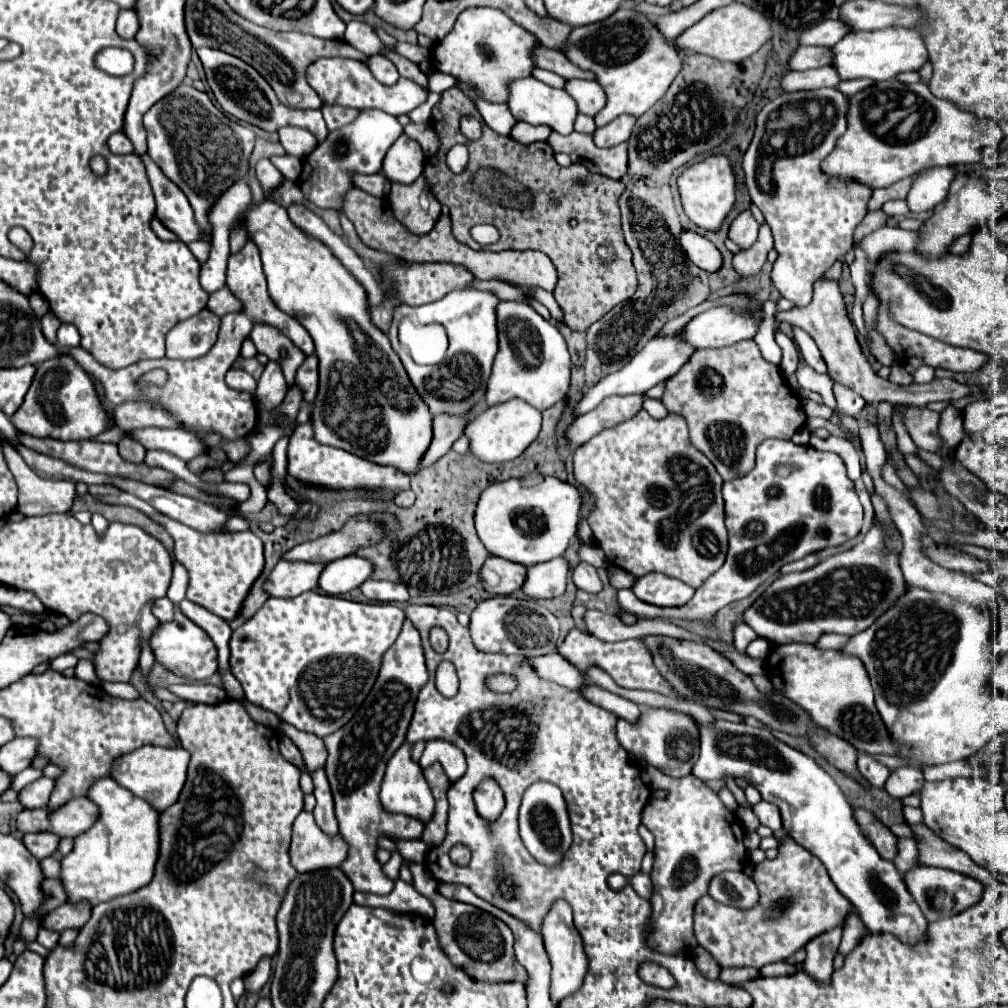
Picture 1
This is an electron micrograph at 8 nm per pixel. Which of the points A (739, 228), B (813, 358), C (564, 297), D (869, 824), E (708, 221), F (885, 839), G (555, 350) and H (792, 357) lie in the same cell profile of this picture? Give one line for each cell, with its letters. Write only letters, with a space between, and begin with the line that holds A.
A
B
C
D F
E
G
H

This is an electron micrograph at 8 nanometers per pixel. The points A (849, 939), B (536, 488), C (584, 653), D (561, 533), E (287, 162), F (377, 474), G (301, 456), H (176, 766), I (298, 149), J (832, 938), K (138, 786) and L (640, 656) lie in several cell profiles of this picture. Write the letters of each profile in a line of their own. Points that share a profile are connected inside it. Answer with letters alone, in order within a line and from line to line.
A
B D
C L
E
F G
H K
I
J

